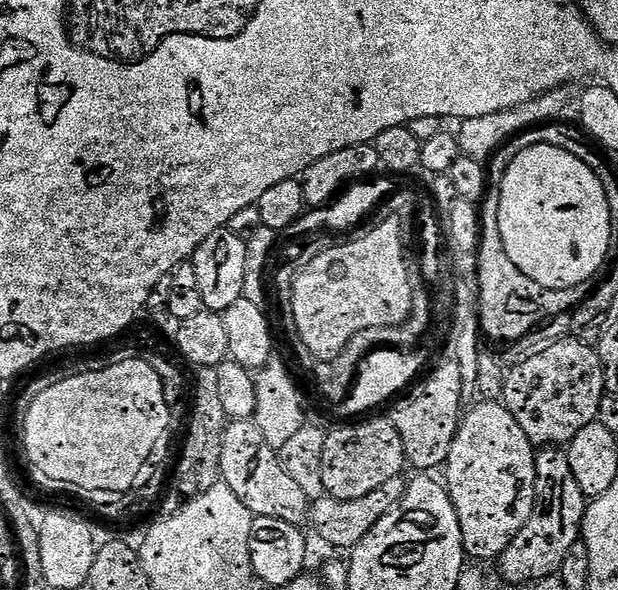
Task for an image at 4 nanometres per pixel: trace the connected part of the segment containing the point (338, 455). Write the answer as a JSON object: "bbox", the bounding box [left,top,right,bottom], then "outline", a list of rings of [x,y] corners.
{"bbox":[321,416,406,501],"outline":[[[387,416],[375,417],[359,423],[344,423],[341,429],[327,434],[321,471],[322,487],[327,496],[339,501],[362,499],[372,491],[378,491],[378,487],[386,487],[390,479],[405,472],[406,462],[398,429]]]}

